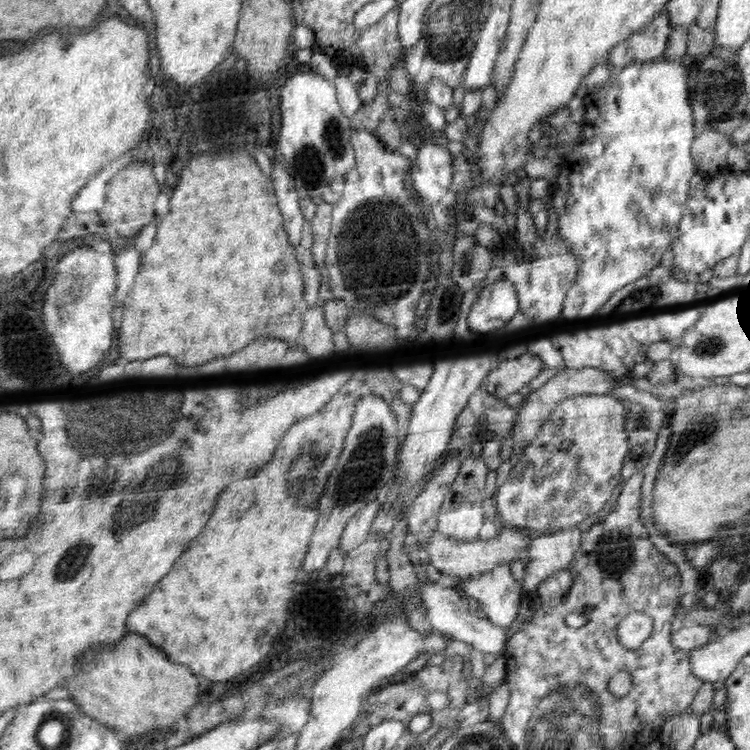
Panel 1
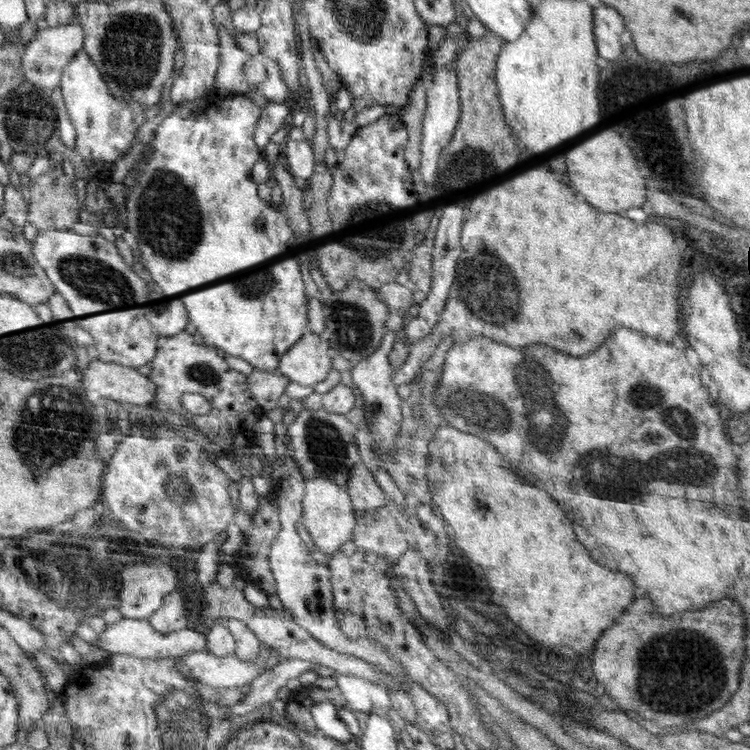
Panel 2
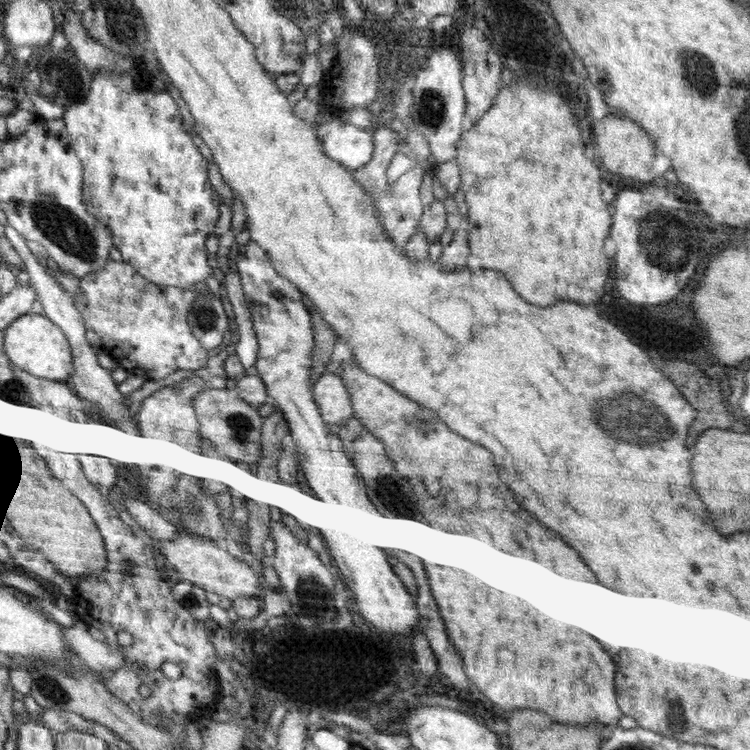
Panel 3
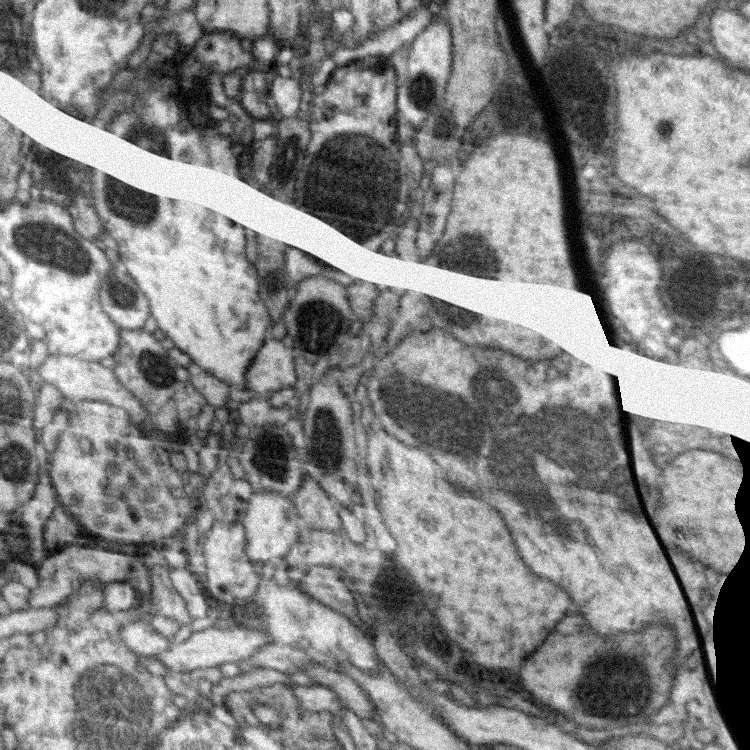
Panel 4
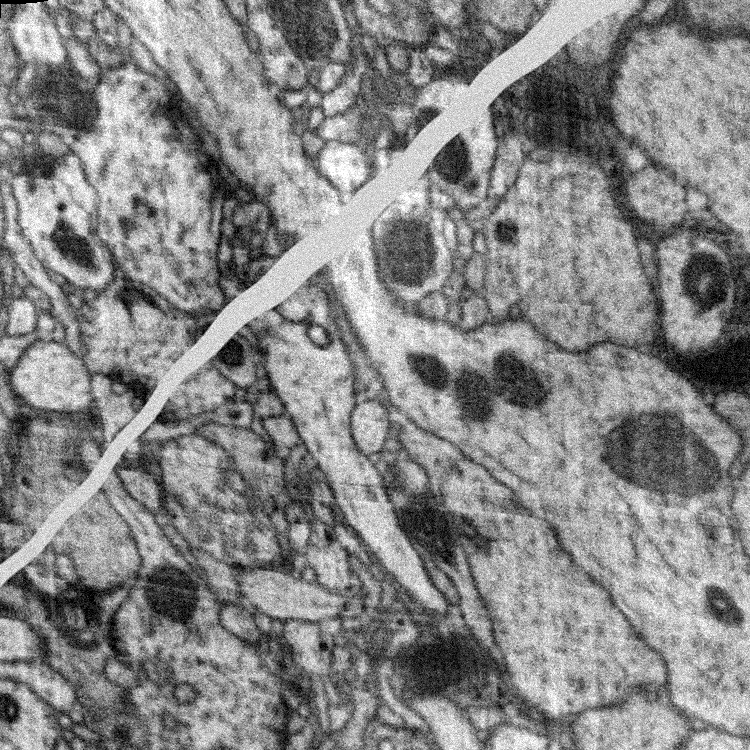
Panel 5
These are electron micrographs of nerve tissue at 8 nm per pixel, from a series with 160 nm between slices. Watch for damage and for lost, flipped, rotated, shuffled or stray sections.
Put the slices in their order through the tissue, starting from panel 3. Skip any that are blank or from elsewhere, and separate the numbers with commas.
3, 5, 1, 4, 2

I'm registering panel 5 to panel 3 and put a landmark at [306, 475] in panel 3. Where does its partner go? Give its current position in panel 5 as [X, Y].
[344, 513]

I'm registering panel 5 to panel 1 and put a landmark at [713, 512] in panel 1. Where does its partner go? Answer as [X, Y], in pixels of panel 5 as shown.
[69, 550]

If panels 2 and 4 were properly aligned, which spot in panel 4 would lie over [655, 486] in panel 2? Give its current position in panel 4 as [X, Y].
[604, 498]

